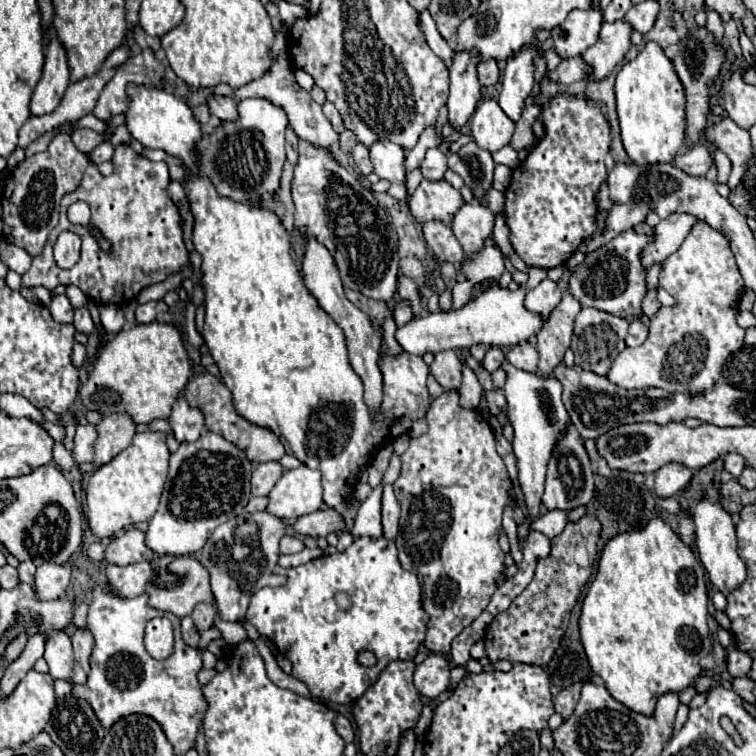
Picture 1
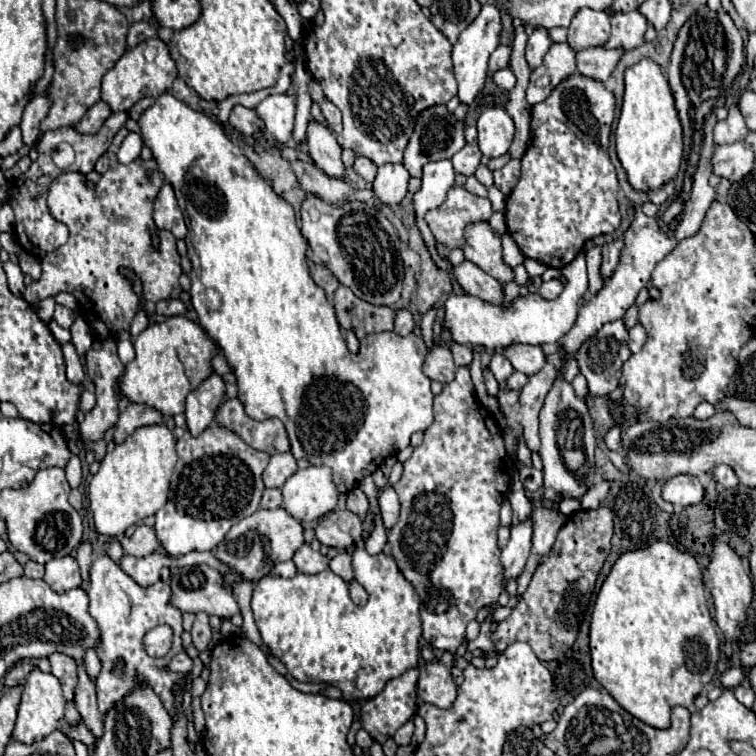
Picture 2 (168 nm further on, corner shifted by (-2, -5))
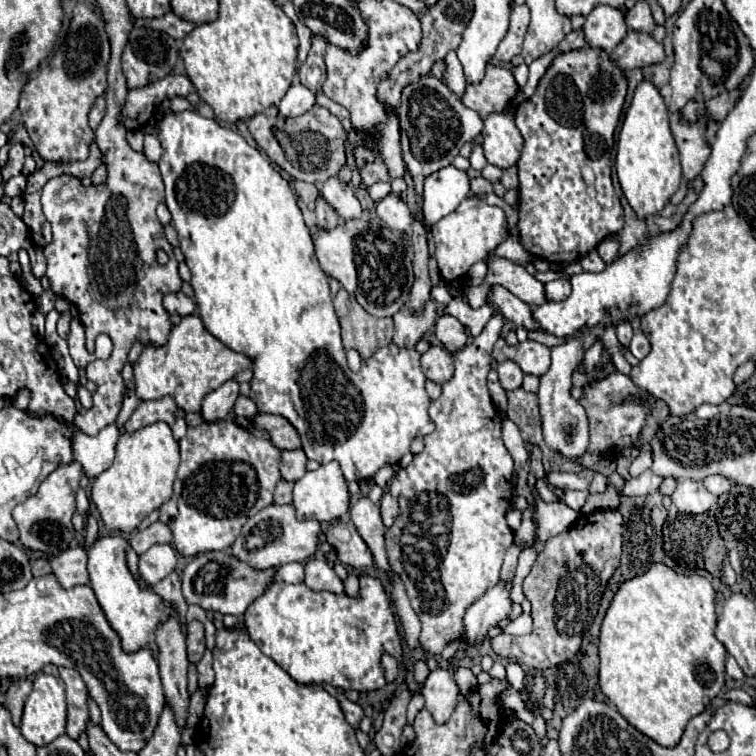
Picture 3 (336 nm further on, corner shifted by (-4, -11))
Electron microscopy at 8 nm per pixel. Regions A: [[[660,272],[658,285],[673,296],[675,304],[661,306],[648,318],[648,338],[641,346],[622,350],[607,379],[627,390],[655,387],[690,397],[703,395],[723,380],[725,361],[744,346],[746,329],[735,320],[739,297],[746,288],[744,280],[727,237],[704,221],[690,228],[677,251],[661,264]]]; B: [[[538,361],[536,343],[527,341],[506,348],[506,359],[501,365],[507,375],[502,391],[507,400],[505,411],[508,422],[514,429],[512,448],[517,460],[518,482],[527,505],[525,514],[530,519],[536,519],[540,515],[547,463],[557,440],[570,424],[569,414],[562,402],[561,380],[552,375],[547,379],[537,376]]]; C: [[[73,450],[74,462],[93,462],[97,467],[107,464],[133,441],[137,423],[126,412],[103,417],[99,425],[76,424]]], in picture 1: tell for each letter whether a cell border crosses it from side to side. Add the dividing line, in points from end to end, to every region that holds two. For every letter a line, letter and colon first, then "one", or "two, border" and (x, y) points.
A: one
B: two, border (506, 358), (518, 369), (535, 373)
C: two, border (97, 425), (97, 437), (93, 446), (92, 461)

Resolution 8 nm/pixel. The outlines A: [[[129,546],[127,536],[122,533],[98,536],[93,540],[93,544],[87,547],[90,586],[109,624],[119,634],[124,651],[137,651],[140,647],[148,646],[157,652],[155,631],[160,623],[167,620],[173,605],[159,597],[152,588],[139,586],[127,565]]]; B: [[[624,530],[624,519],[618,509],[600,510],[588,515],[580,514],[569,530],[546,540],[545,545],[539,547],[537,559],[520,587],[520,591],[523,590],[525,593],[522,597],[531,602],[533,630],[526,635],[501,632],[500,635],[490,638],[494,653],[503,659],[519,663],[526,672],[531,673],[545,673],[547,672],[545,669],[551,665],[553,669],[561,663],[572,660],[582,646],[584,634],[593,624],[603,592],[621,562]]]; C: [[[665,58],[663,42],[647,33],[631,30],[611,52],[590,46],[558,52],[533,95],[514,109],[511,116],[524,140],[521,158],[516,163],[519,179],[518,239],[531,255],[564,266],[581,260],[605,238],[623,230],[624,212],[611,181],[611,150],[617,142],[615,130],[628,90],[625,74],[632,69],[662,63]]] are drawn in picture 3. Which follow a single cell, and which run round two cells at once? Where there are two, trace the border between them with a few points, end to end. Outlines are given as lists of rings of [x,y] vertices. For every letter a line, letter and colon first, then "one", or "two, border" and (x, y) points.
A: one
B: one
C: two, border (610, 52), (609, 55), (626, 71)

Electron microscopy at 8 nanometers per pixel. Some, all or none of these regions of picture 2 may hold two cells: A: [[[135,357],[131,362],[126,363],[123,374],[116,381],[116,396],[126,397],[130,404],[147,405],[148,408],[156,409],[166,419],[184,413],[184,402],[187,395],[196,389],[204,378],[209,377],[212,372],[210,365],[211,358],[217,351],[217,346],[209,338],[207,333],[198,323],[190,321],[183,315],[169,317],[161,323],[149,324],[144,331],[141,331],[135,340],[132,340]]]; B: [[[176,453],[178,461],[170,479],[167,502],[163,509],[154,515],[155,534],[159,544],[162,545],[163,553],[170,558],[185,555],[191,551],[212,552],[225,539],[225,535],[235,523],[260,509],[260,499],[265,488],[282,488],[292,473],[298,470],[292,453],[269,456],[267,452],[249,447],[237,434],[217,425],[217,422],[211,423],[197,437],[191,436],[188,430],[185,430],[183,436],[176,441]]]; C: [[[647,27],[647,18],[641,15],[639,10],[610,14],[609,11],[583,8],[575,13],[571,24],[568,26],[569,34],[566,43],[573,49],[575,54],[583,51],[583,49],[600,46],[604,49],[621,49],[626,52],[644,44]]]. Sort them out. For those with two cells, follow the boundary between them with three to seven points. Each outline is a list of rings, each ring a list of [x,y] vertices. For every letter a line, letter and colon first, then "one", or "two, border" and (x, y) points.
A: one
B: two, border (270, 456), (261, 474), (262, 483), (266, 487)
C: two, border (611, 14), (609, 18), (609, 35), (601, 45)

